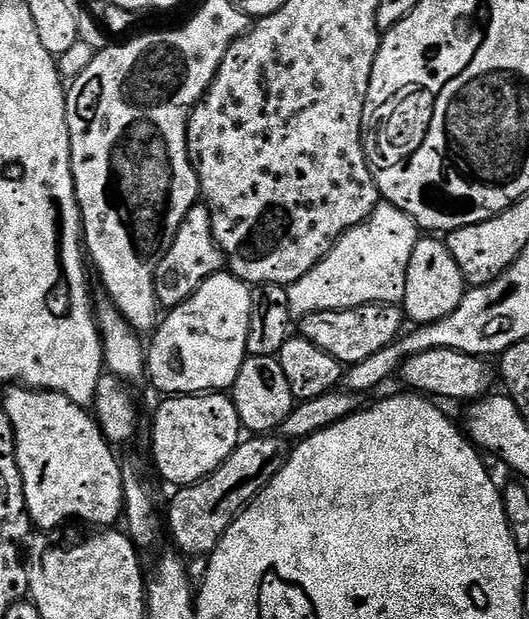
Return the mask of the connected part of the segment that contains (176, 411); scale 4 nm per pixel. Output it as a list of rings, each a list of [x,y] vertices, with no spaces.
[[[217,392],[172,396],[164,401],[151,424],[155,468],[174,486],[196,484],[210,472],[215,472],[241,442],[241,425],[235,404],[230,395]]]

